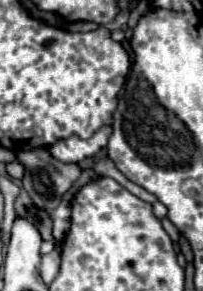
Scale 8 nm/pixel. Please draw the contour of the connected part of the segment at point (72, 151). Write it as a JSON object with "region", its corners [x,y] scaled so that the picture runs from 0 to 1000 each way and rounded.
{"region":[[[507,433],[488,440],[448,474],[409,481],[389,467],[340,467],[310,481],[261,488],[251,502],[232,502],[232,522],[281,543],[281,550],[320,550],[320,557],[399,557],[429,536],[468,536],[488,529],[537,481],[547,460],[547,433]]]}

